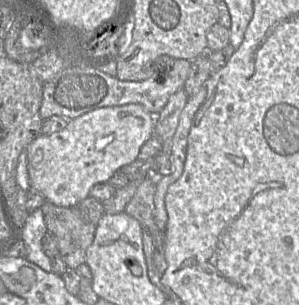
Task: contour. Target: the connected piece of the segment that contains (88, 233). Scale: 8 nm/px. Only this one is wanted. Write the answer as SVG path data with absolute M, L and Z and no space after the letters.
M90 196L72 207L62 207L45 201L45 203L41 206L41 210L43 212L47 231L53 233L56 236L58 241L59 255L67 267L76 269L81 264L86 263L87 249L94 240L95 231L99 220L105 214L103 202L100 202L99 200Z

